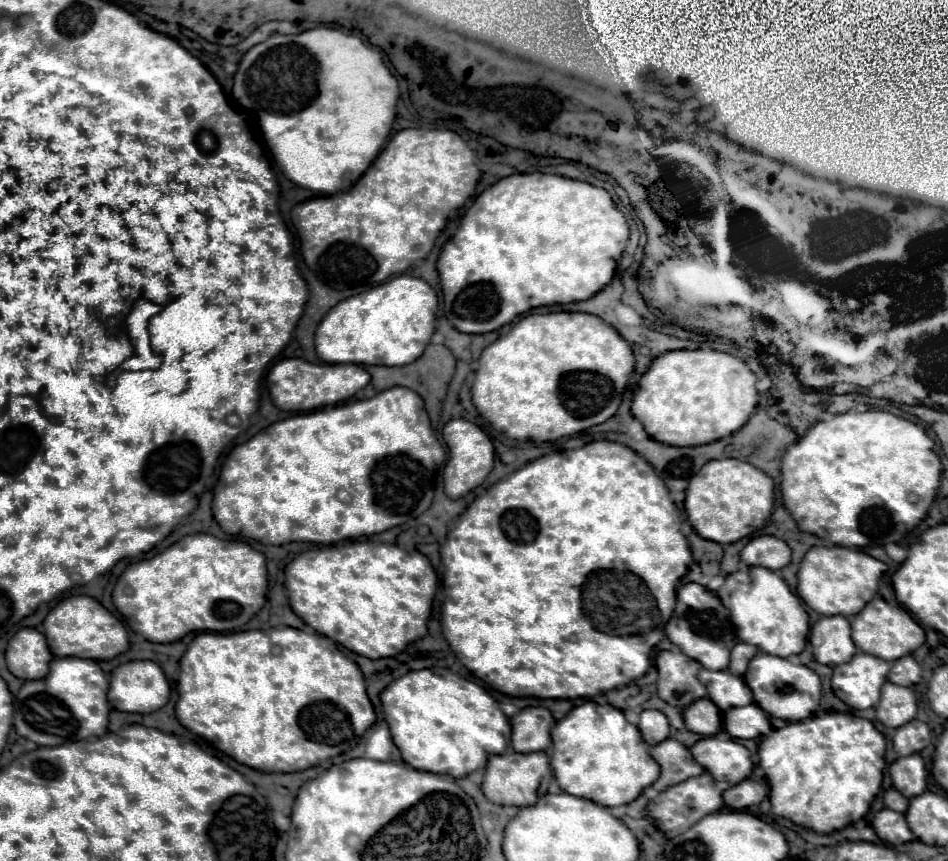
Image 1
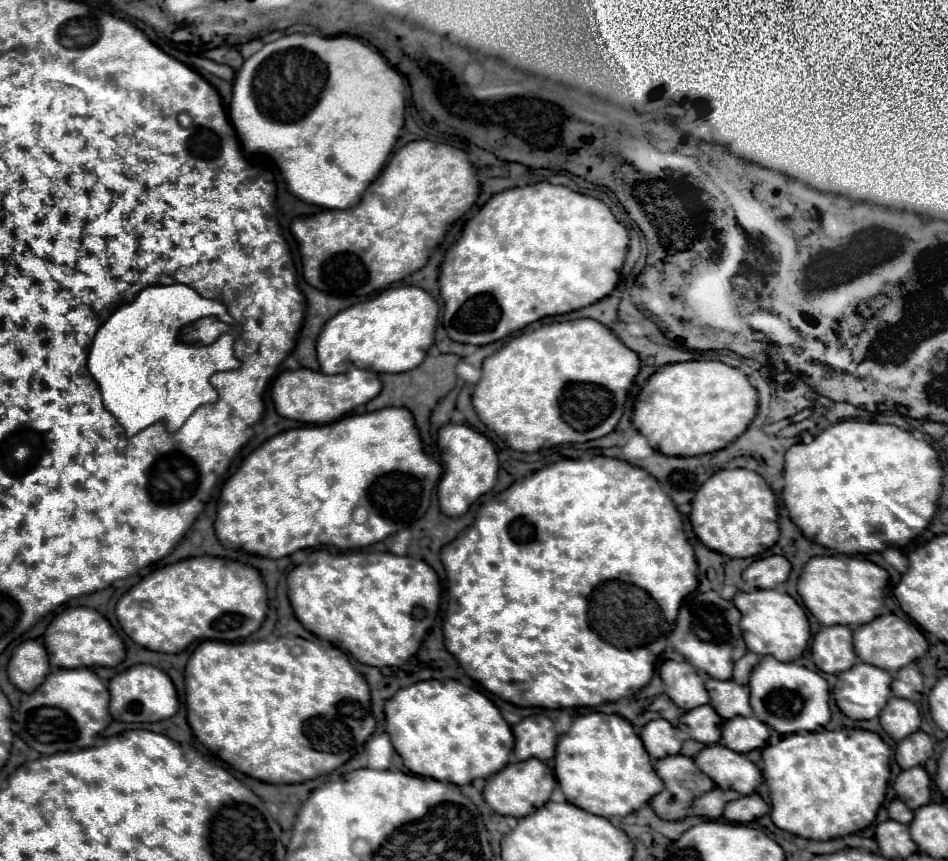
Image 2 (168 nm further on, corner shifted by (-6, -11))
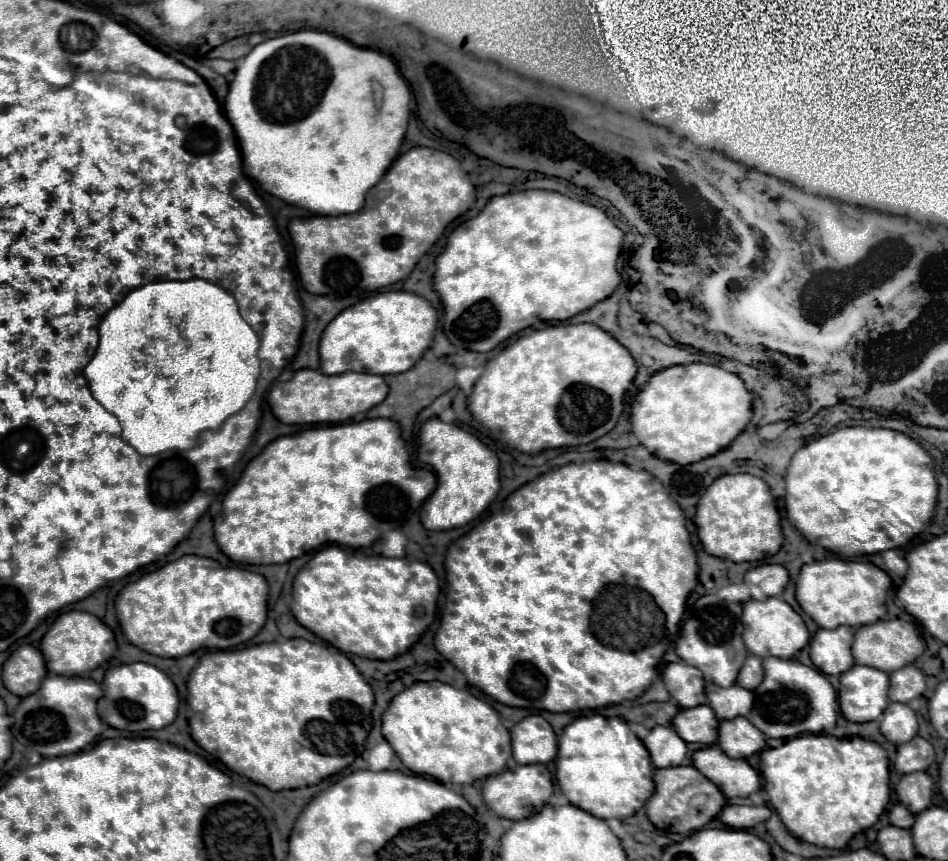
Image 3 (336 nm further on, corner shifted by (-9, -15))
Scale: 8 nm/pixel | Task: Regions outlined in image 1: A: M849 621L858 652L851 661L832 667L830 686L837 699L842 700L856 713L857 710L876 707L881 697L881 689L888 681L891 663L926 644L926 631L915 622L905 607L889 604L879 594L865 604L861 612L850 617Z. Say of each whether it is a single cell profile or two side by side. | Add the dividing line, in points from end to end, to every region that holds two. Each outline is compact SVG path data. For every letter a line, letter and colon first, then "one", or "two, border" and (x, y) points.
A: two, border (858, 651), (879, 656), (890, 663)

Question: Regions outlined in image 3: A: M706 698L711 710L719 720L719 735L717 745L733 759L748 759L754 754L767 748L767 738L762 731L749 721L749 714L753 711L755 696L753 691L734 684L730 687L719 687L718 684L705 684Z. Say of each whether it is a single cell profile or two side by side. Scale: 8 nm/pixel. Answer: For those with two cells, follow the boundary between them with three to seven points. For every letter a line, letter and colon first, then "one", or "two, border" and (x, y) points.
A: two, border (748, 718), (737, 717), (724, 719), (719, 722)

